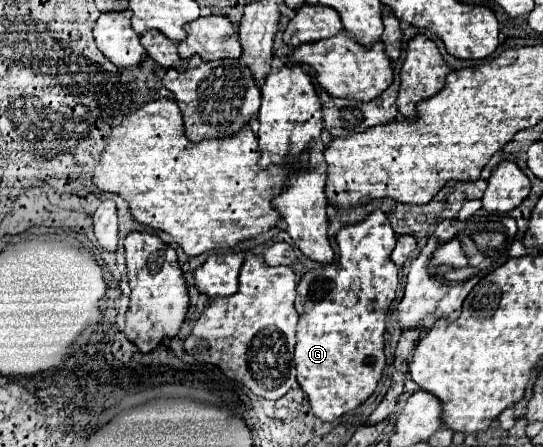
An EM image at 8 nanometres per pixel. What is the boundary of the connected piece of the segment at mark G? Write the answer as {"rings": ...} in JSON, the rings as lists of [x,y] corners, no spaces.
{"rings":[[[374,210],[358,224],[344,226],[336,234],[336,244],[340,252],[338,260],[334,264],[320,266],[316,270],[308,270],[296,286],[298,292],[296,310],[300,314],[300,320],[298,320],[294,360],[296,360],[298,384],[304,390],[312,406],[312,412],[324,422],[332,422],[344,412],[354,410],[374,394],[376,384],[382,376],[382,368],[386,364],[386,356],[384,356],[386,314],[398,286],[398,268],[390,260],[390,254],[396,246],[396,234],[382,210]]]}

